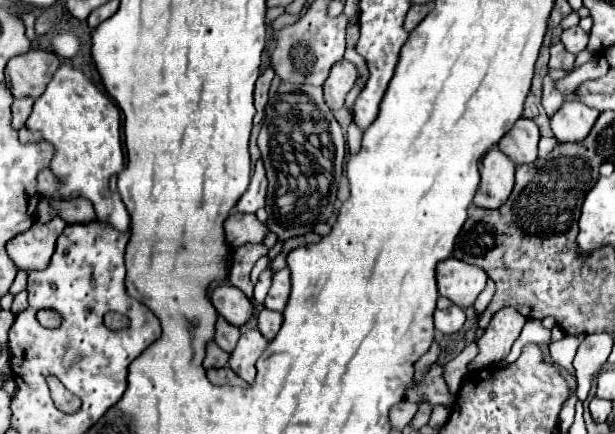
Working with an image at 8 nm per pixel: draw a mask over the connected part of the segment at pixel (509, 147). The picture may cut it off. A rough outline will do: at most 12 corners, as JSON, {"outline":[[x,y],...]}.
{"outline":[[517,119],[497,147],[515,163],[537,159],[539,129]]}

